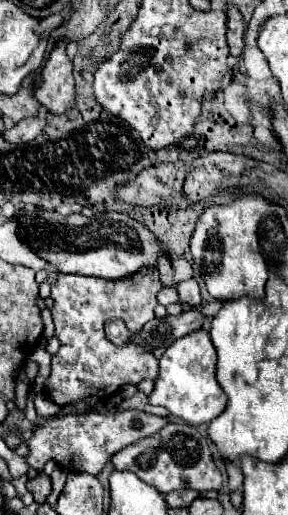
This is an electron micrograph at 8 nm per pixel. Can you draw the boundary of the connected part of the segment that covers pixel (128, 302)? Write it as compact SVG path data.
M153 270L153 274L135 274L133 278L117 282L59 272L57 284L51 286L51 298L55 302L51 314L61 348L53 356L53 368L43 392L55 404L65 406L87 396L107 400L125 384L139 384L145 378L155 380L159 374L159 360L133 342L115 346L113 342L105 340L103 324L105 320L121 318L125 320L127 328L137 334L145 322L155 318L153 310L157 306L157 292L161 288L163 284L157 270Z

